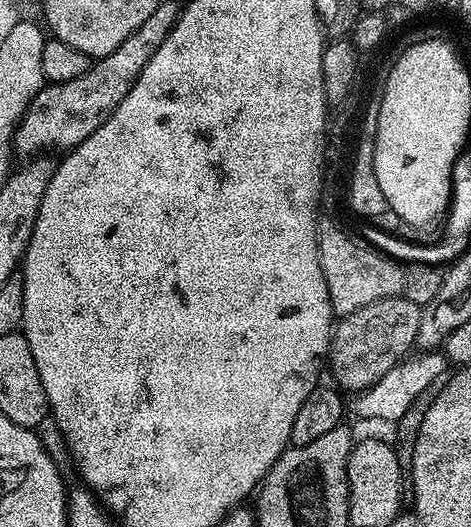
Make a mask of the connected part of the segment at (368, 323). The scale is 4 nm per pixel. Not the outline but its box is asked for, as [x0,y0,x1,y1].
[329,296,420,392]

